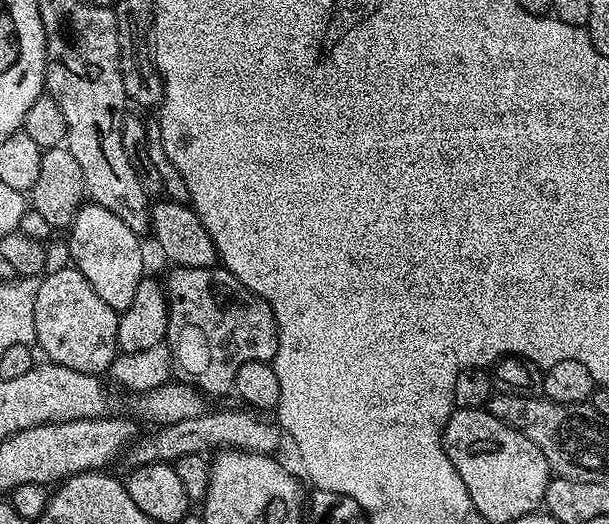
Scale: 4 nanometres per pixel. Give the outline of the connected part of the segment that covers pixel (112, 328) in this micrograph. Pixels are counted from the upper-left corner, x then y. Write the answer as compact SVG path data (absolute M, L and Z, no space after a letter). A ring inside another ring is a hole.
M66 266L60 271L48 270L38 280L39 288L33 305L35 343L57 367L99 375L111 362L116 362L120 312L109 309L109 305L97 297L93 285L85 281L75 266Z

